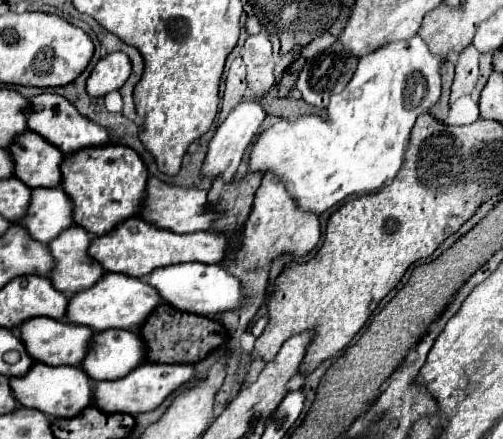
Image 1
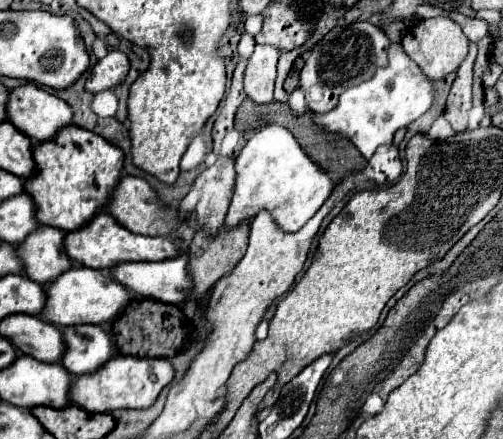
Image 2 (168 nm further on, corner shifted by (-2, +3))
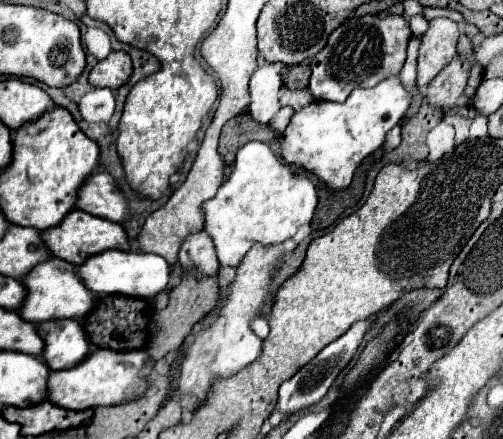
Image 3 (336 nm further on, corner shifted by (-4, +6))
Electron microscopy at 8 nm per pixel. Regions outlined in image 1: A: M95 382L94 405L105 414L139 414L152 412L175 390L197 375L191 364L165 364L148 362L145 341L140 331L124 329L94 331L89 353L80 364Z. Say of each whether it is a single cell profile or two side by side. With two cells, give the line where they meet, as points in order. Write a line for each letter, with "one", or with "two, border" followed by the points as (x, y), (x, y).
A: two, border (146, 362), (141, 363), (118, 379), (95, 382)

